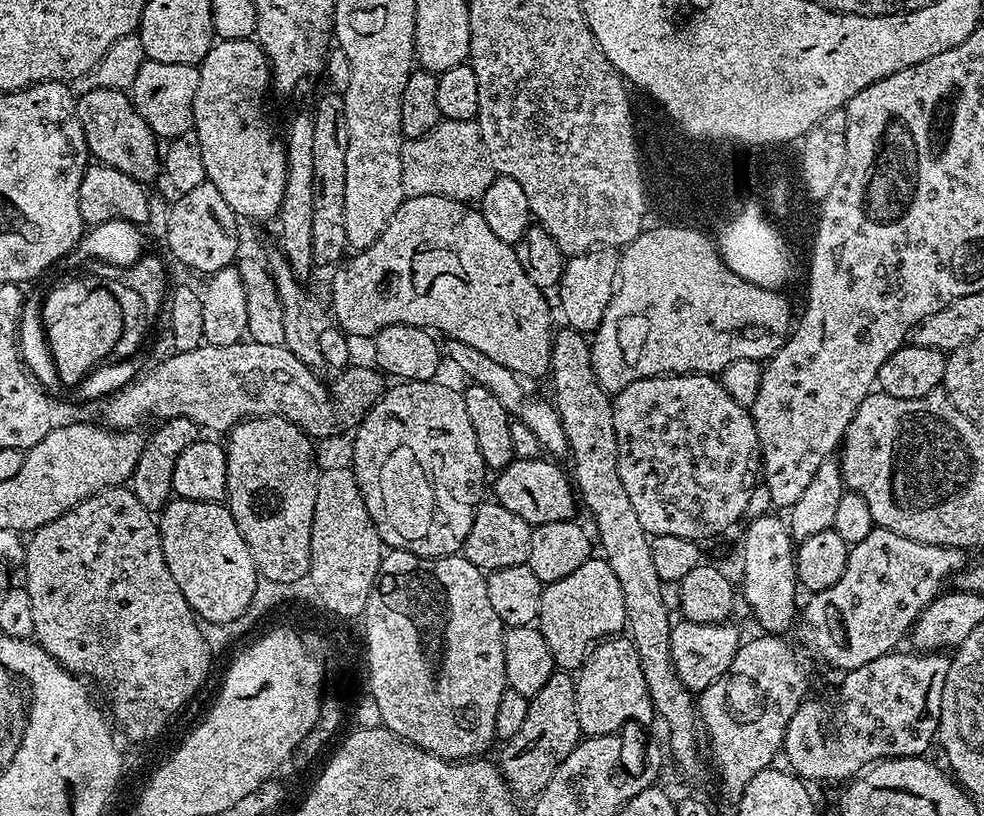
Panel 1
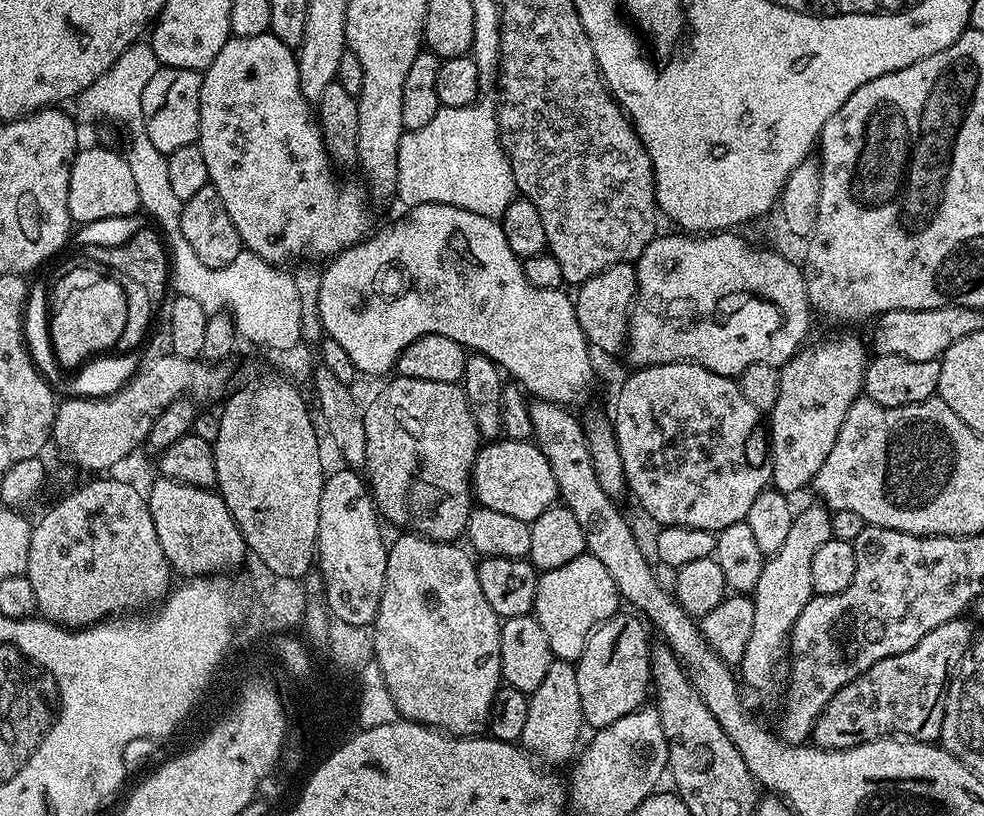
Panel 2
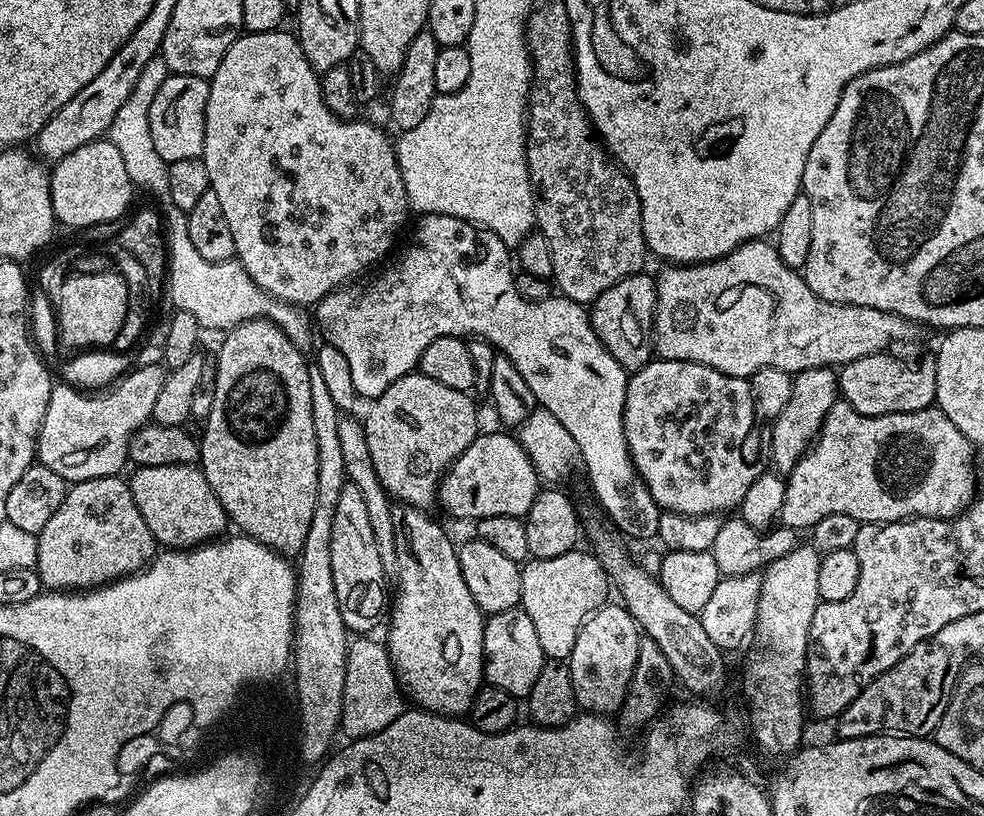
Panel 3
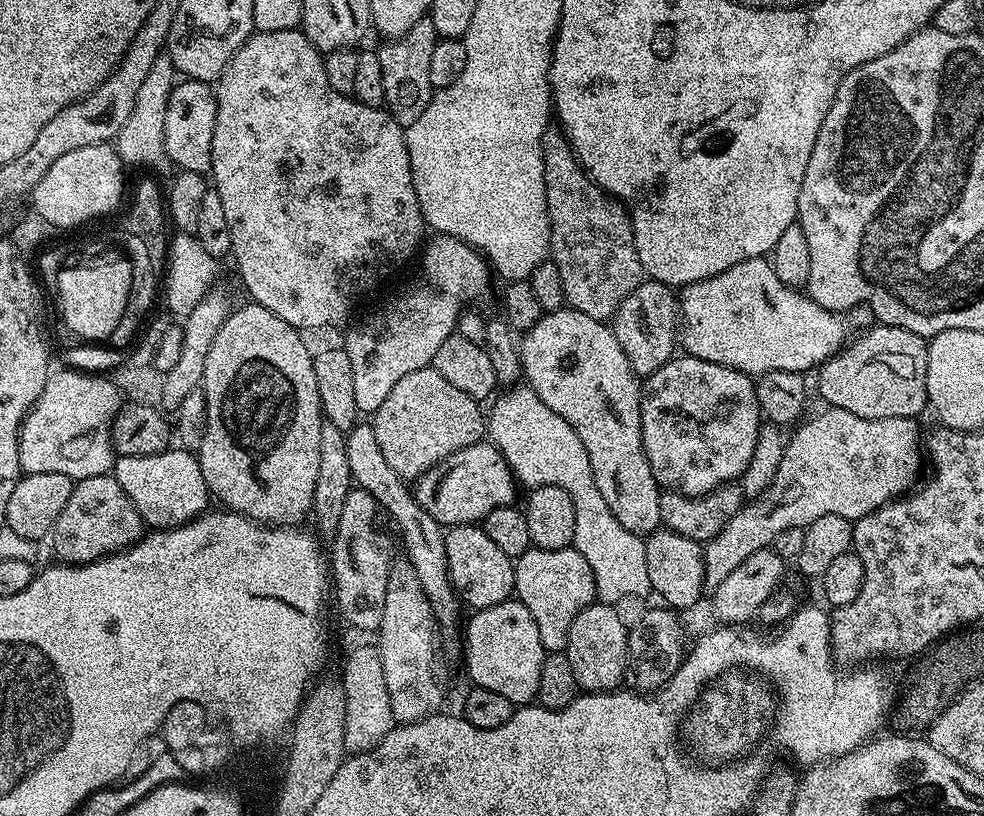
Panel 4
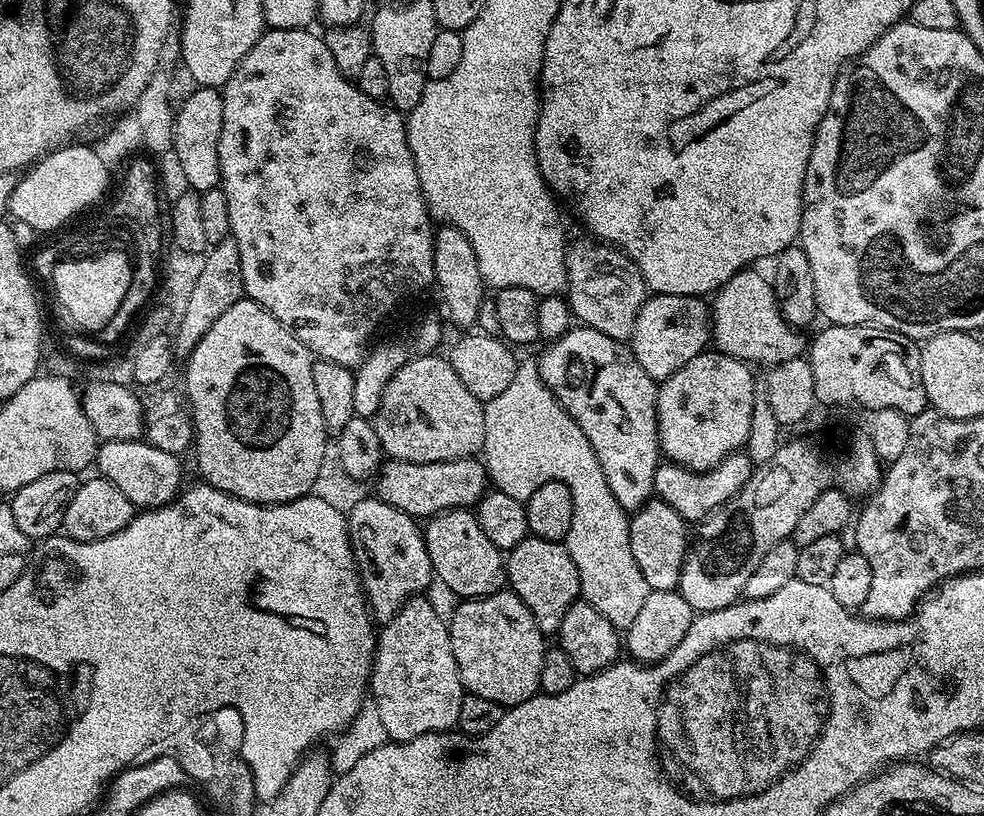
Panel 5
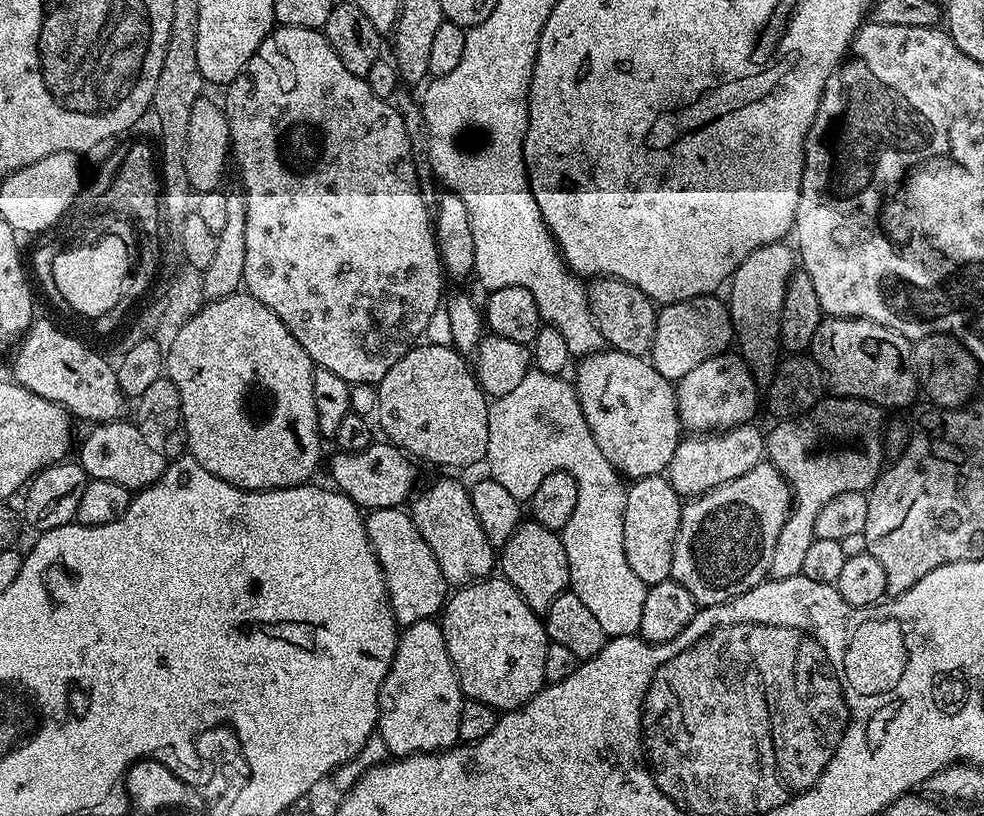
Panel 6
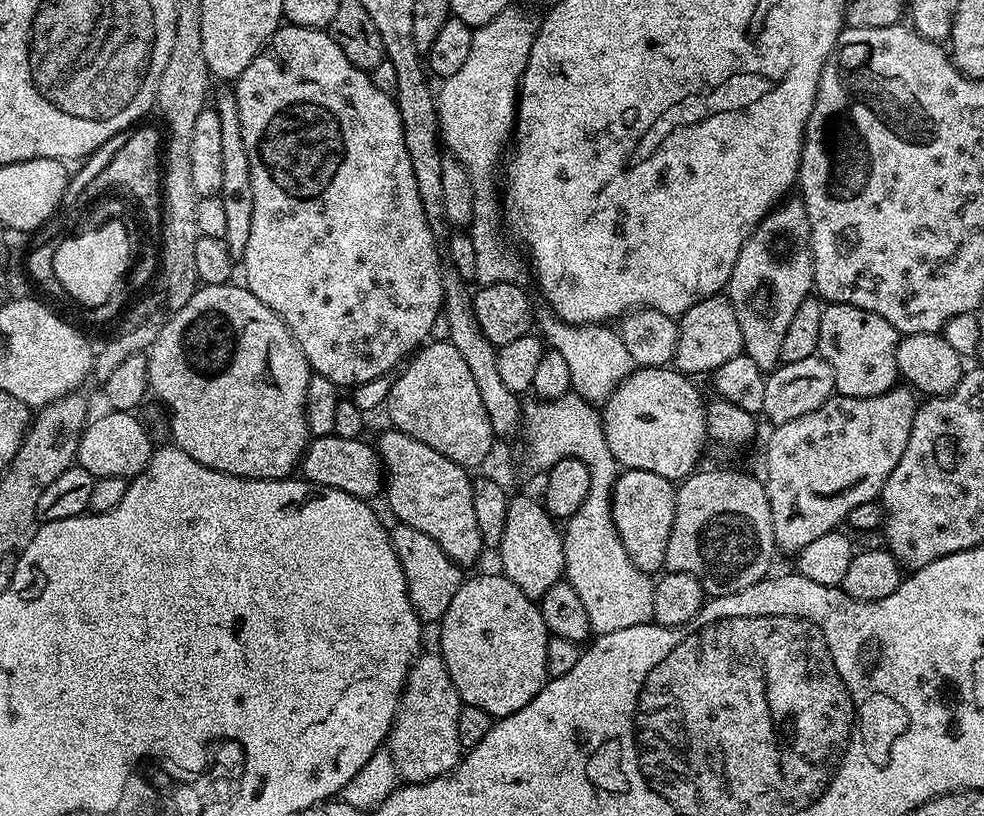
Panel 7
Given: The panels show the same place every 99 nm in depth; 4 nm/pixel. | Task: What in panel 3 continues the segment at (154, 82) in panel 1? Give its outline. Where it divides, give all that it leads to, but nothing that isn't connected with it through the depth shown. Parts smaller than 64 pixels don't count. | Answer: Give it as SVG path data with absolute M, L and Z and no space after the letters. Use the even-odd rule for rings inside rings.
M169 74L166 82L158 86L158 94L154 94L154 102L150 105L150 138L154 138L154 150L158 150L158 155L167 164L203 157L206 102L209 98L208 80L197 76Z

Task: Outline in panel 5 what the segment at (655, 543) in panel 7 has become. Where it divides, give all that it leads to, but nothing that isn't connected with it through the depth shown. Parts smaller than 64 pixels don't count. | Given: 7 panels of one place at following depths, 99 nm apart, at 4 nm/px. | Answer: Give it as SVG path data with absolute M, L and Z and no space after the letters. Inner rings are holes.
M653 498L631 513L628 521L630 530L630 554L634 554L634 562L638 562L638 570L642 570L642 578L646 578L651 590L677 591L680 587L680 575L684 559L690 547L690 528L681 516L666 502Z

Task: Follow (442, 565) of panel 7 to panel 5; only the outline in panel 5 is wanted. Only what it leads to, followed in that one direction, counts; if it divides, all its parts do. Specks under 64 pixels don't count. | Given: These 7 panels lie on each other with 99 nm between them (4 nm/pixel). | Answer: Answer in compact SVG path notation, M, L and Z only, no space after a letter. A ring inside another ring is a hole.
M379 498L361 500L348 512L346 519L352 556L356 560L360 582L364 585L368 611L377 621L390 621L411 596L421 595L424 587L434 580L421 525Z

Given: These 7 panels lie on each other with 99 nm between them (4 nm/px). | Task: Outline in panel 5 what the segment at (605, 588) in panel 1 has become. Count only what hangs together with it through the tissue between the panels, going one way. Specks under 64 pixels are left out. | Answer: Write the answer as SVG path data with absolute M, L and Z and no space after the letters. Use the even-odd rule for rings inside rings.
M531 534L507 553L506 584L518 598L522 598L545 634L559 633L566 610L581 599L578 566L574 566L574 558L570 558L567 548L561 541L543 540Z

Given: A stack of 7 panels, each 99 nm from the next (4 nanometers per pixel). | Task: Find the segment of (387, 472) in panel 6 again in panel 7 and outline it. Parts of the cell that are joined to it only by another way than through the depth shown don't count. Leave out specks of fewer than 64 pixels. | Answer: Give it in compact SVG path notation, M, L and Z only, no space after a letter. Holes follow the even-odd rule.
M318 436L309 443L302 461L303 479L318 486L330 486L359 500L371 501L372 496L381 495L384 483L384 465L380 463L380 454L364 438L351 440L337 436Z

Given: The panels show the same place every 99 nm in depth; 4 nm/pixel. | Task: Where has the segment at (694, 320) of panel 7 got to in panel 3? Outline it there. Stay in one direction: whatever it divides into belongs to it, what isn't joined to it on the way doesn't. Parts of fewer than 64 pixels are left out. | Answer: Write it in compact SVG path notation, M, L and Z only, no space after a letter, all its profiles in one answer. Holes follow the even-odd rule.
M647 271L614 282L590 306L588 317L594 326L594 334L614 354L614 358L627 372L637 372L653 359L652 321L656 319L656 282Z

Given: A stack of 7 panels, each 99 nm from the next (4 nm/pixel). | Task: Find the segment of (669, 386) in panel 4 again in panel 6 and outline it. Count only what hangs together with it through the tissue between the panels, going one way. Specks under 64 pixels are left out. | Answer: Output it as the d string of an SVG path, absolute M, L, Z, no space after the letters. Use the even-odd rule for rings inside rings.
M725 354L706 358L686 378L675 381L676 405L680 415L681 429L687 430L692 434L715 434L725 428L733 428L739 424L747 424L753 419L752 415L756 412L756 407L761 407L762 392L756 387L756 380L752 377L752 371L748 369L748 364L736 354Z

